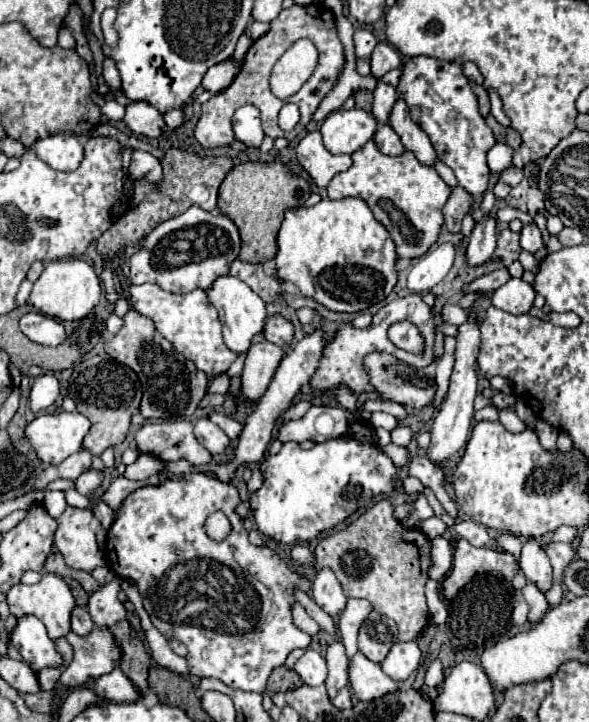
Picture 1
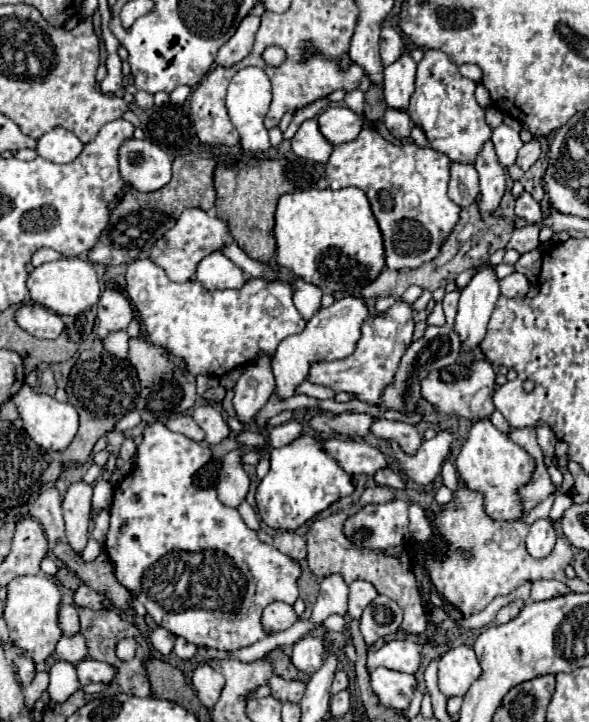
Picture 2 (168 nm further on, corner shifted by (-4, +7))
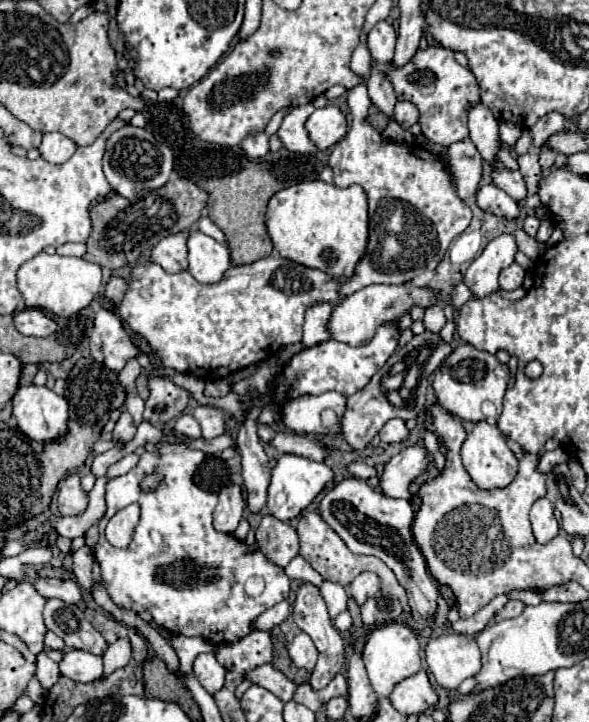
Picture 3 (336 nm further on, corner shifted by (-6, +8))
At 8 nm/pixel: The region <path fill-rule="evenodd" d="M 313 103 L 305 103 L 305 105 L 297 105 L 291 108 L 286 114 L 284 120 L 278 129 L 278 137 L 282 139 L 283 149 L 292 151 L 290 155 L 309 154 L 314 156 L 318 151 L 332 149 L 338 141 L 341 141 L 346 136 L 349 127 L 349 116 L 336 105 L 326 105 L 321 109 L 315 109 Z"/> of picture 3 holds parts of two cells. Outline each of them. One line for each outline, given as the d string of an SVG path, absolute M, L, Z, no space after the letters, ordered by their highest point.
M305 103L291 108L280 124L277 134L282 139L284 151L292 151L288 153L290 155L314 156L319 151L306 130L306 121L315 110L312 104Z
M326 105L315 109L306 121L306 130L319 151L332 149L346 136L349 116L336 105Z

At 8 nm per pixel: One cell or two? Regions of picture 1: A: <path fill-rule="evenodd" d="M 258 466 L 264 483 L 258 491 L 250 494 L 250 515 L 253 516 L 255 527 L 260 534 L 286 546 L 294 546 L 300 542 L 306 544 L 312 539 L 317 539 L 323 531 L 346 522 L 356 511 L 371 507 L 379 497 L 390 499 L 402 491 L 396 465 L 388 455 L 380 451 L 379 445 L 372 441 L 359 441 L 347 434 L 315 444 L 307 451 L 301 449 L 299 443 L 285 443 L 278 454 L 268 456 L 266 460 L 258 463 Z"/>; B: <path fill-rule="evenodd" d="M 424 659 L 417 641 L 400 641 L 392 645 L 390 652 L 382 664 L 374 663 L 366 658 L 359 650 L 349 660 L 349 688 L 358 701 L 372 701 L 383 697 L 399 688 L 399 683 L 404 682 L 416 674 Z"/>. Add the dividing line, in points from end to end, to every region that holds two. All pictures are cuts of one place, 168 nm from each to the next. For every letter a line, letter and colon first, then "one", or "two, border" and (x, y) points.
A: one
B: two, border (380, 664), (379, 666), (392, 679), (399, 682)

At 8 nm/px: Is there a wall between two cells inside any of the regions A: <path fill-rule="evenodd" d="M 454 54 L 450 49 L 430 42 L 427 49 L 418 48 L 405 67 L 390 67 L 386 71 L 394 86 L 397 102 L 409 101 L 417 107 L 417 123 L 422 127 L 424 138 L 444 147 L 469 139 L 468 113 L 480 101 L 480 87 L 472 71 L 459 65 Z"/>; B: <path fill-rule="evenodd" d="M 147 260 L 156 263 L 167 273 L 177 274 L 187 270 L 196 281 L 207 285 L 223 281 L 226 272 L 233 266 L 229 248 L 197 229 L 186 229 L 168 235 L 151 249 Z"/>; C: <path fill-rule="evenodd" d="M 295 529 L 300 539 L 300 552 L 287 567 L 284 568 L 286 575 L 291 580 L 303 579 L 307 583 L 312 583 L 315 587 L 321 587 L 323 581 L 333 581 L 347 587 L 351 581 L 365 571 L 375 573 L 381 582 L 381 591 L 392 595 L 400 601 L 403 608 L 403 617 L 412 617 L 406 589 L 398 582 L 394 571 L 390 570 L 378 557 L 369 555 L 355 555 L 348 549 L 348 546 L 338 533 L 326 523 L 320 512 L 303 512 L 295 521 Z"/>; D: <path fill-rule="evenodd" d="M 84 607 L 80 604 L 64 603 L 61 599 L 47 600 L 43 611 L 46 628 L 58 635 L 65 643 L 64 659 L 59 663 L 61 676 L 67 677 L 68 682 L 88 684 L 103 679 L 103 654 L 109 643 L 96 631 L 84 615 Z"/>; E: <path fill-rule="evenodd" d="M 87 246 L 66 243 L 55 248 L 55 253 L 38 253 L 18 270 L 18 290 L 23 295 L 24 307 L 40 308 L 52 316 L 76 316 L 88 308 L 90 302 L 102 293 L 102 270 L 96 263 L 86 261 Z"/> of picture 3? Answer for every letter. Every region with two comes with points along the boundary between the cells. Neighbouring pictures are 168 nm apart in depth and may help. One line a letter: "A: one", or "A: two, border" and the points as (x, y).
A: one
B: two, border (192, 229), (187, 239), (187, 270)
C: two, border (299, 553), (312, 567), (325, 579)
D: two, border (66, 649), (88, 650), (102, 656)
E: two, border (55, 252), (61, 255), (82, 258)

